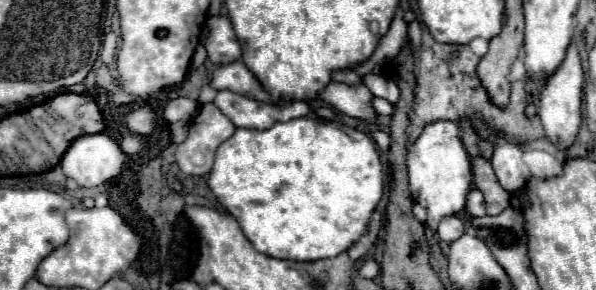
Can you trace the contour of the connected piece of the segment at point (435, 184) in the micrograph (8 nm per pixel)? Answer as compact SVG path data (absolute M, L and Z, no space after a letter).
M438 121L424 127L422 135L414 143L414 149L408 151L408 177L412 199L426 209L426 225L430 229L436 231L442 219L464 209L466 193L472 189L472 165L458 137L458 125L454 121Z

